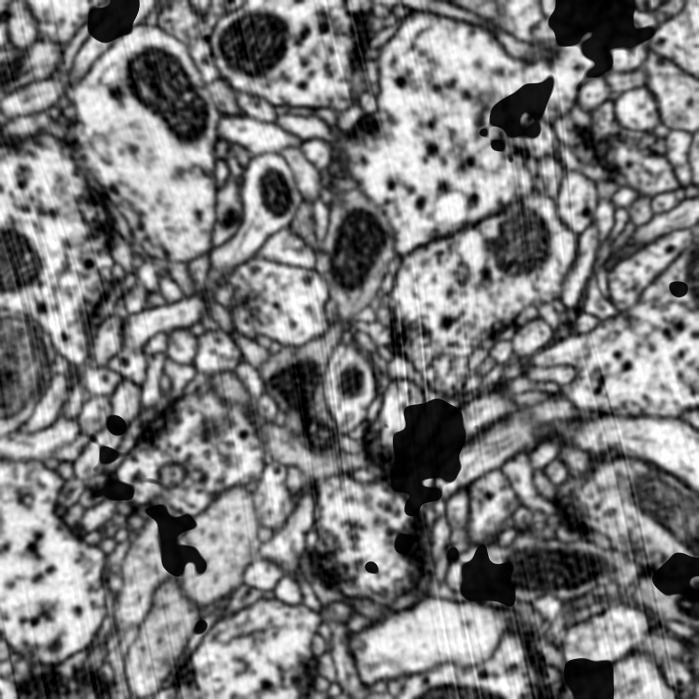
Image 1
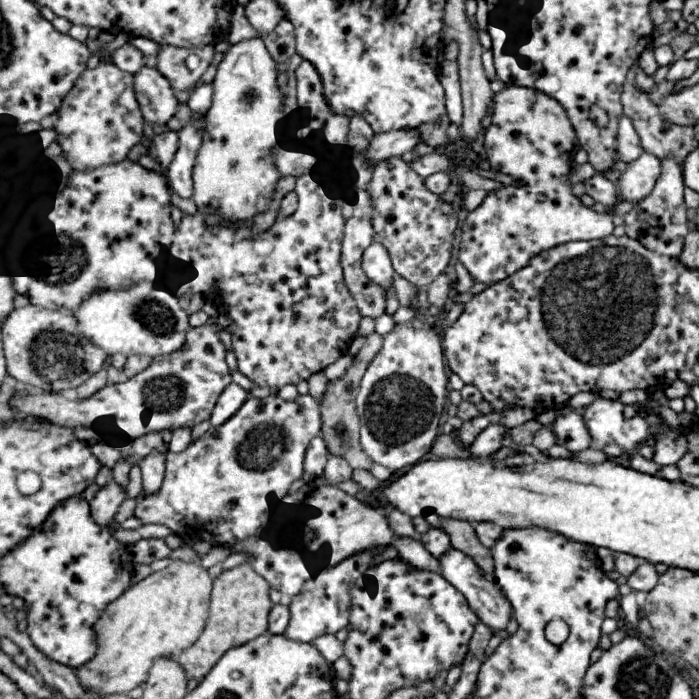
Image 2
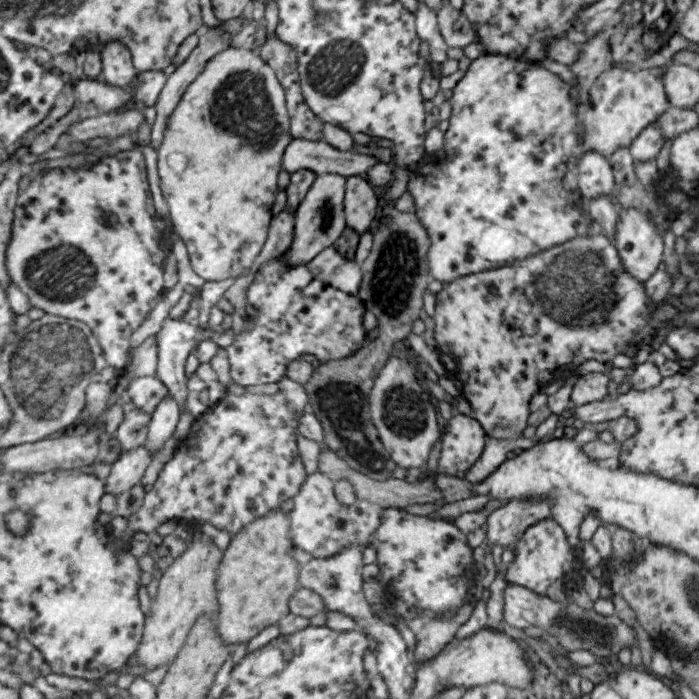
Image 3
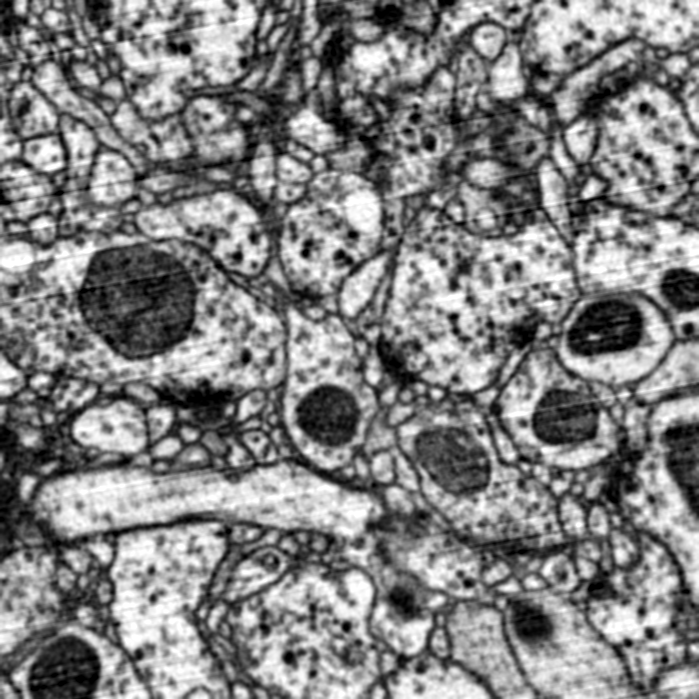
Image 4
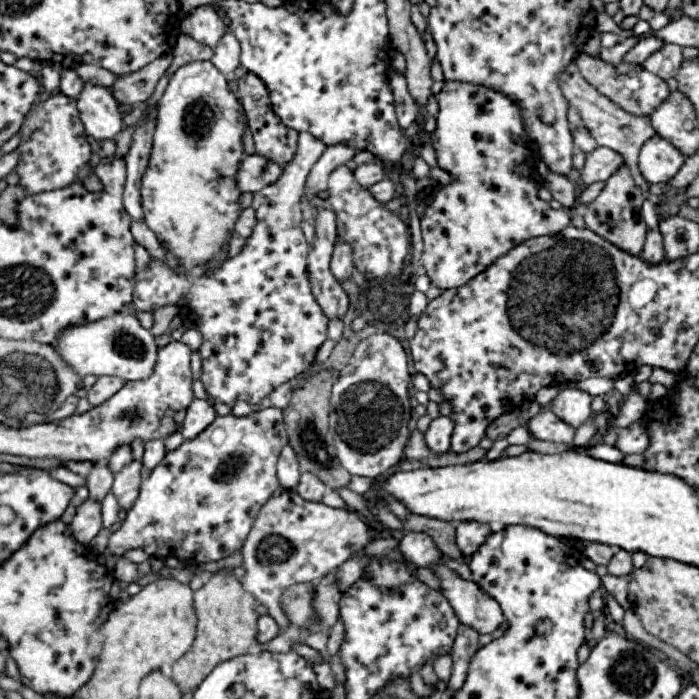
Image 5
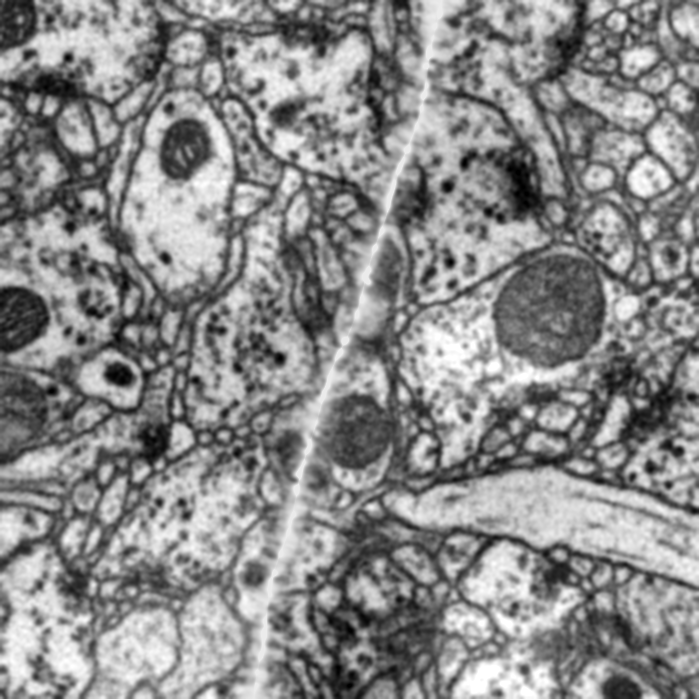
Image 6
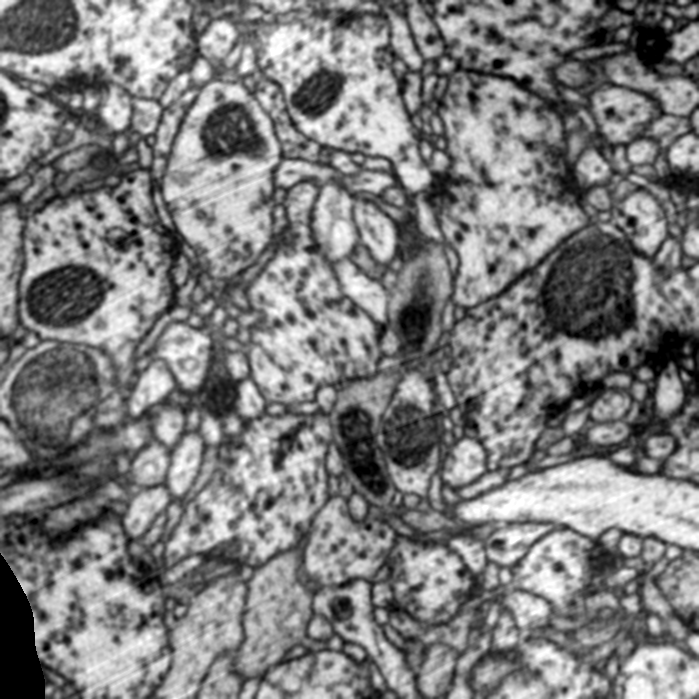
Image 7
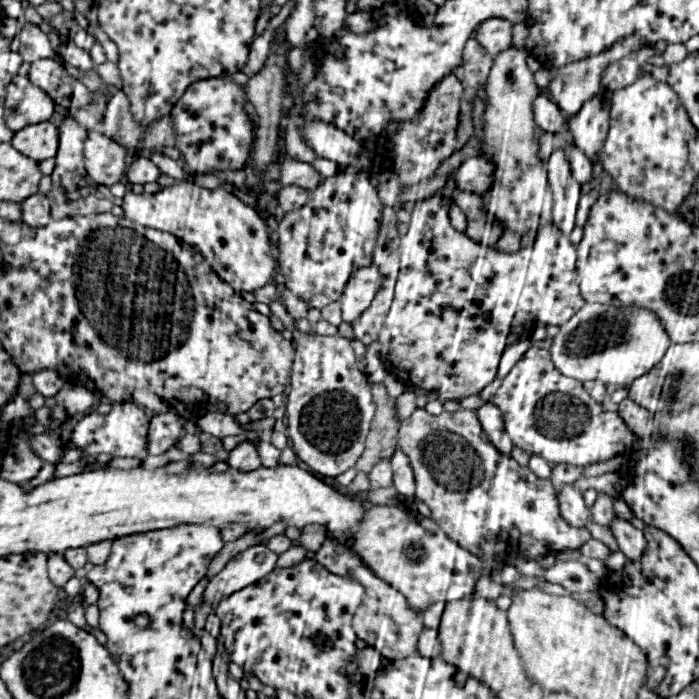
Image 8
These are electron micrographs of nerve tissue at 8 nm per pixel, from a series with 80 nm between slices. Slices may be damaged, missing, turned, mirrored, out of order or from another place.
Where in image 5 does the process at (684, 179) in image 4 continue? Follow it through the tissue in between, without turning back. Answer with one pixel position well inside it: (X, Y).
(55, 152)

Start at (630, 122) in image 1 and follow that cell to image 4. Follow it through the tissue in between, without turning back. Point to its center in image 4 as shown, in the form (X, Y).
(47, 155)

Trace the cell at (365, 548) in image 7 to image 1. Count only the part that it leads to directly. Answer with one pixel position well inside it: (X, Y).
(271, 501)

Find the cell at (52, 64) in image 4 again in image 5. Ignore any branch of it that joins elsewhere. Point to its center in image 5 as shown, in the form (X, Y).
(639, 93)

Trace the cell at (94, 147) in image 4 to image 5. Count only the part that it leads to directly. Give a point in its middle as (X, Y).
(615, 214)

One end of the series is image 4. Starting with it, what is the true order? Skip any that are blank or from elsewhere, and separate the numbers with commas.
4, 8, 2, 5, 6, 7, 3, 1

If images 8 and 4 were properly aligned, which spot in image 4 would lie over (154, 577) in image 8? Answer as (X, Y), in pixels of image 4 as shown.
(165, 581)

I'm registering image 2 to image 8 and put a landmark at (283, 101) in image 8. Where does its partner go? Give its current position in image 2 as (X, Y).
(461, 103)

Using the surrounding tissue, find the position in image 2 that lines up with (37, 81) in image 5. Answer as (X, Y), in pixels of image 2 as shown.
(91, 52)

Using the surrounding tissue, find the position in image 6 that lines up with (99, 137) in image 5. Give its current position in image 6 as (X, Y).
(83, 163)

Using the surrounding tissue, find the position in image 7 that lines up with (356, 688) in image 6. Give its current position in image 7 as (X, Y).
(411, 677)

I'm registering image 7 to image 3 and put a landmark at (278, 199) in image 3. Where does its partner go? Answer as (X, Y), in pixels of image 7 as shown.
(280, 207)

